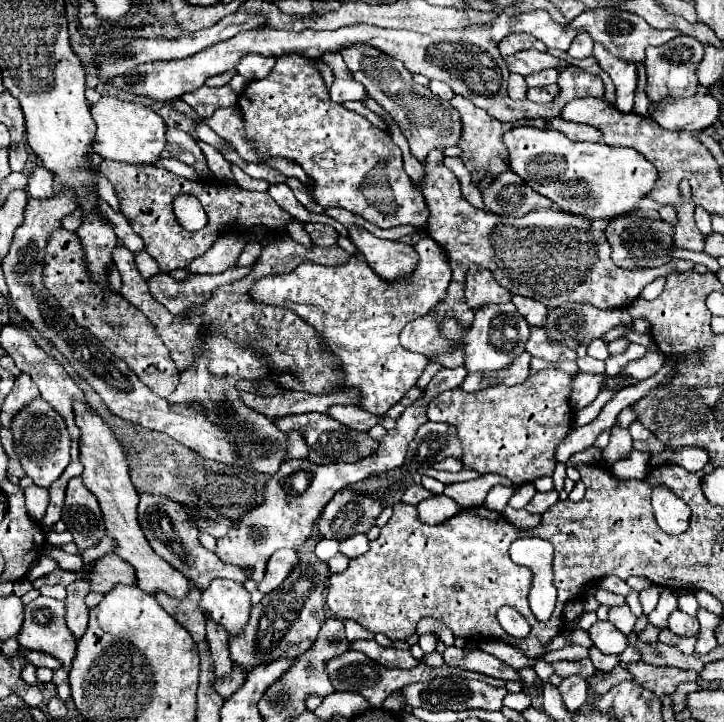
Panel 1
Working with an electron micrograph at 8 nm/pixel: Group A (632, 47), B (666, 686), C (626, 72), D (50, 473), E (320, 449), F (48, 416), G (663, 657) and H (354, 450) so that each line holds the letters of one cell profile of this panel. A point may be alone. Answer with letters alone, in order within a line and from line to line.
A
B
C
D F
E H
G

